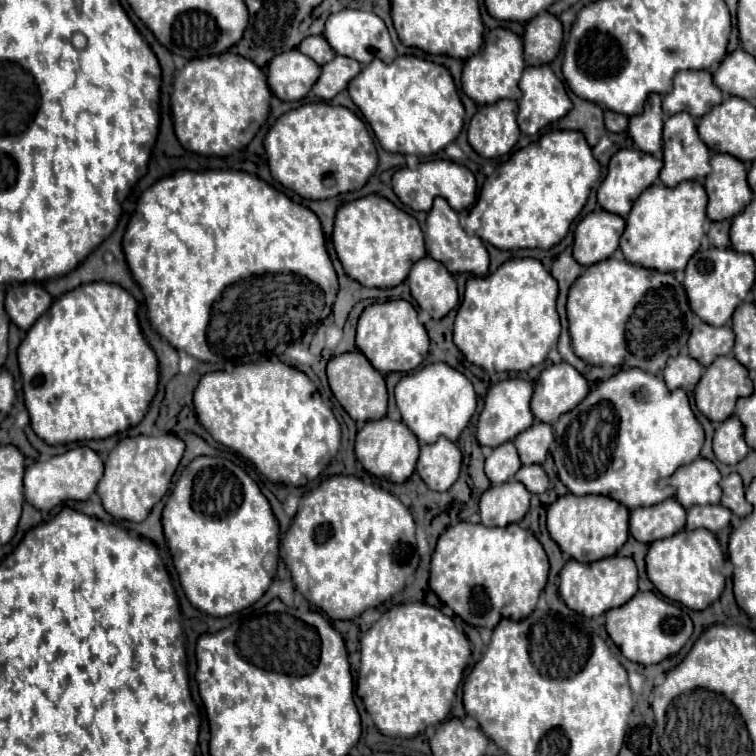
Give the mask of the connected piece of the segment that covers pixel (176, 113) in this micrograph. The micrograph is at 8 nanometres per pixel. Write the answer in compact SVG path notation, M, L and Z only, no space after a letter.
M224 52L218 56L208 56L200 60L188 62L182 70L176 72L174 92L172 92L172 116L174 130L180 144L202 156L228 156L236 148L246 148L250 140L256 136L260 126L266 122L270 114L270 98L272 92L266 82L266 74L248 58Z

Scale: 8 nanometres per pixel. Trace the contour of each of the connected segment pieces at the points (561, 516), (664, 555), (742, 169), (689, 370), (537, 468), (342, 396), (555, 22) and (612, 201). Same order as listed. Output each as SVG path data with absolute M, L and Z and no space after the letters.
M564 494L548 508L548 532L552 540L578 562L594 562L614 556L628 540L630 510L608 496Z
M698 528L694 532L682 530L670 538L662 538L650 544L646 554L648 578L666 598L684 604L690 610L704 610L724 590L724 554L718 544L718 538L706 530Z
M714 154L710 164L712 172L704 184L708 192L708 218L716 222L732 220L752 198L746 166L730 154Z
M672 356L664 368L664 380L668 388L682 388L682 390L692 390L698 380L702 378L702 364L694 360L692 356Z
M540 464L522 466L516 472L516 480L522 482L532 494L542 494L548 488L548 474L544 472L544 468Z
M354 350L354 352L334 356L328 362L326 374L328 374L330 390L334 392L336 400L344 406L344 410L350 414L352 420L368 422L368 420L380 420L386 416L388 390L386 390L384 376L368 362L368 358L362 352Z
M540 12L526 24L524 32L524 60L526 64L550 64L562 44L562 22L550 14Z
M624 148L624 150L618 150L610 164L608 164L608 174L606 178L602 180L602 184L598 186L598 204L612 212L612 214L620 214L622 218L628 216L634 200L650 186L654 184L654 180L658 178L660 170L662 170L664 162L648 152L642 152L638 148Z

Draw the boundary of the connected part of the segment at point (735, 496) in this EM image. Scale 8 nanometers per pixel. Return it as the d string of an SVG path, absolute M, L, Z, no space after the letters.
M728 474L720 480L720 488L722 488L722 506L730 508L736 516L744 518L752 512L752 504L744 498L744 484L740 474Z

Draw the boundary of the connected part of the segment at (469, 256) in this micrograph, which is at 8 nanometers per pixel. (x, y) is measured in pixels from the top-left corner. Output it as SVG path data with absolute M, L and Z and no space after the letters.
M440 196L434 200L432 210L428 212L426 248L428 248L428 254L432 256L432 252L434 252L434 260L442 260L442 264L446 264L446 268L450 268L452 274L458 274L458 272L470 272L470 274L476 274L476 276L488 274L490 256L488 256L484 242L478 240L476 236L468 236L464 232L464 228L458 224L458 214Z

